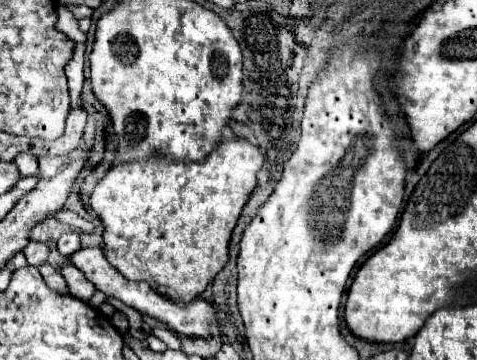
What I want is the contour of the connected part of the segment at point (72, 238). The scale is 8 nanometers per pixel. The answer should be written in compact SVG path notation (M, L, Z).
M65 233L57 241L57 249L63 257L71 257L75 251L81 249L81 239L77 233Z

